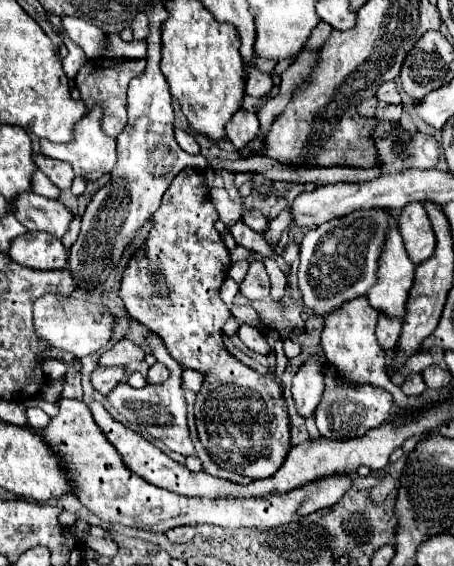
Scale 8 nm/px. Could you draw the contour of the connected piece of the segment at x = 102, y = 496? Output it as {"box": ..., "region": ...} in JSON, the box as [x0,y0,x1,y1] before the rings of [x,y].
{"box":[42,397,352,533],"region":[[[60,397],[58,405],[60,413],[50,419],[48,427],[42,429],[44,437],[52,445],[52,449],[64,457],[64,467],[72,475],[76,497],[82,501],[84,507],[88,507],[94,515],[108,523],[120,523],[152,533],[166,533],[180,525],[198,523],[212,523],[228,529],[254,527],[266,531],[270,527],[286,525],[294,519],[310,515],[318,509],[332,507],[352,485],[352,479],[348,475],[332,475],[320,479],[318,483],[310,483],[300,489],[262,499],[188,499],[154,487],[142,477],[130,473],[130,469],[122,463],[116,447],[106,439],[106,435],[102,435],[102,429],[94,423],[90,409],[82,401]]]}

